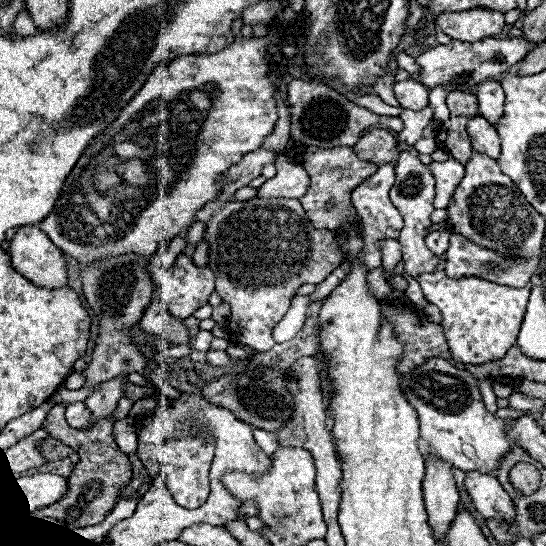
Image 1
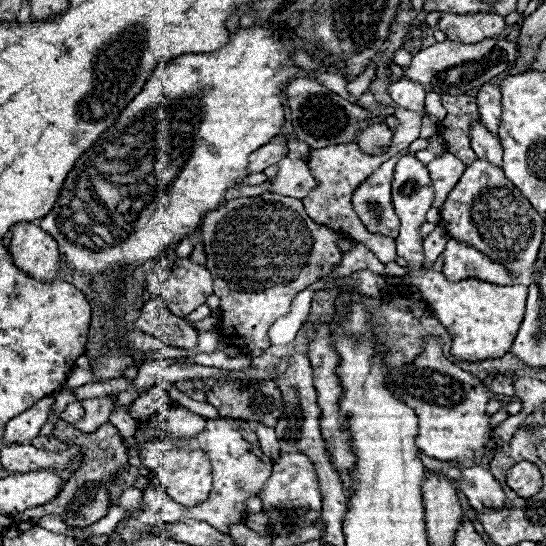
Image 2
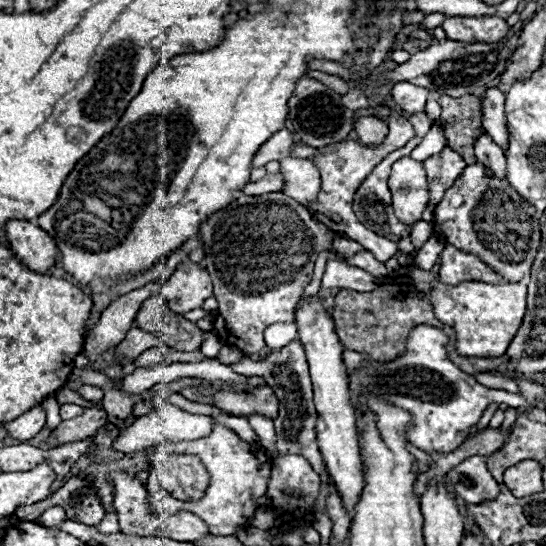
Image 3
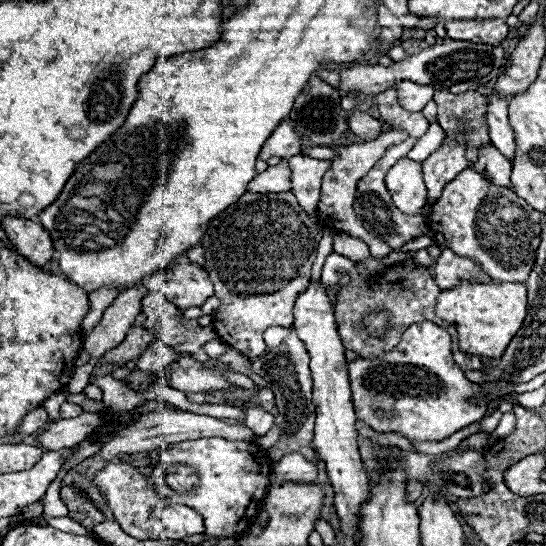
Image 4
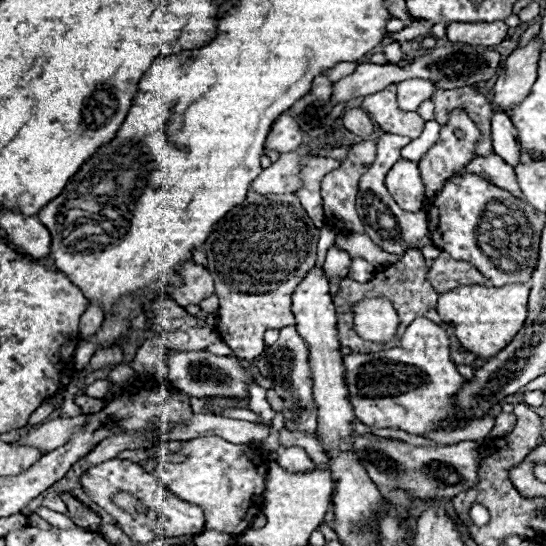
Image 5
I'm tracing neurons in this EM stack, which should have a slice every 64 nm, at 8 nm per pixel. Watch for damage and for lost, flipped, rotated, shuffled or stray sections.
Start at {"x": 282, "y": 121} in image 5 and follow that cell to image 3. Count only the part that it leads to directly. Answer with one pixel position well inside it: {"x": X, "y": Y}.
{"x": 279, "y": 147}

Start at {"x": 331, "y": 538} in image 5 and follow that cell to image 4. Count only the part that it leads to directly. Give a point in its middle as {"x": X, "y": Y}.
{"x": 329, "y": 535}

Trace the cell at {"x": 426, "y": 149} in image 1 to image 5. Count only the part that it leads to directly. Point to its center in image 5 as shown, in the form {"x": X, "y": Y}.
{"x": 398, "y": 231}

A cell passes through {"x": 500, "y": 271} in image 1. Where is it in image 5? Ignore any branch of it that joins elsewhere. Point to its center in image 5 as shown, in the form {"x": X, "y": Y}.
{"x": 446, "y": 274}

